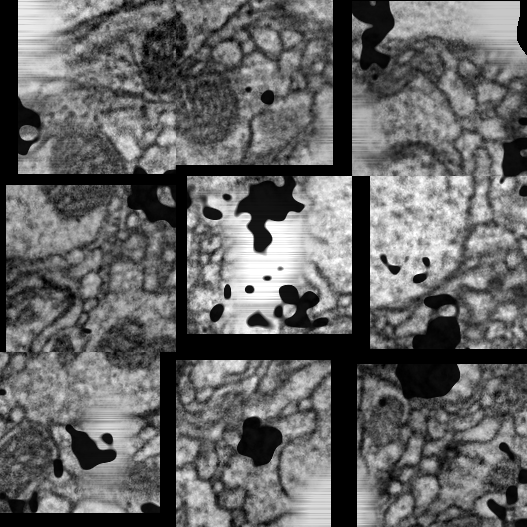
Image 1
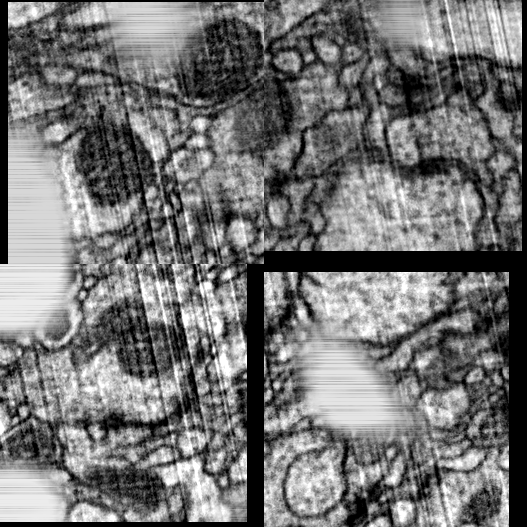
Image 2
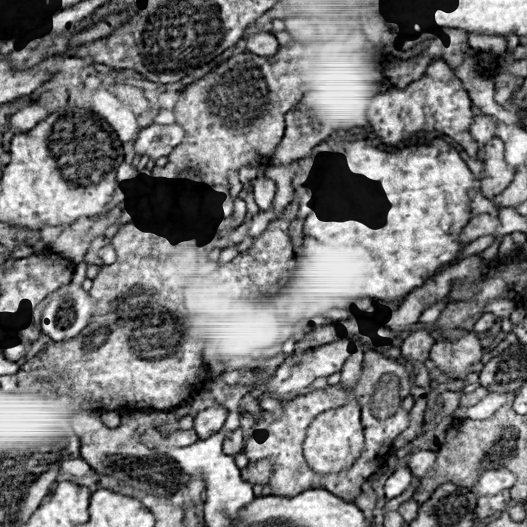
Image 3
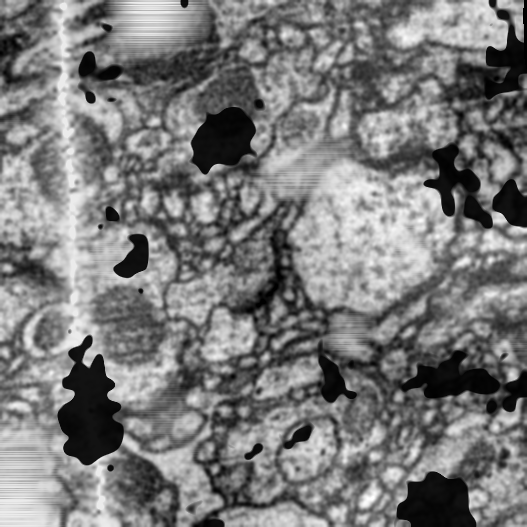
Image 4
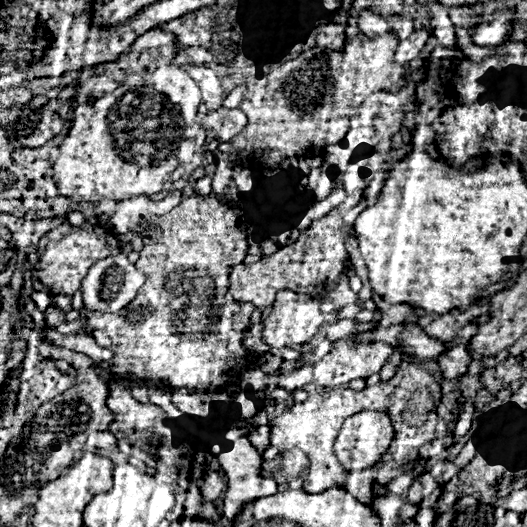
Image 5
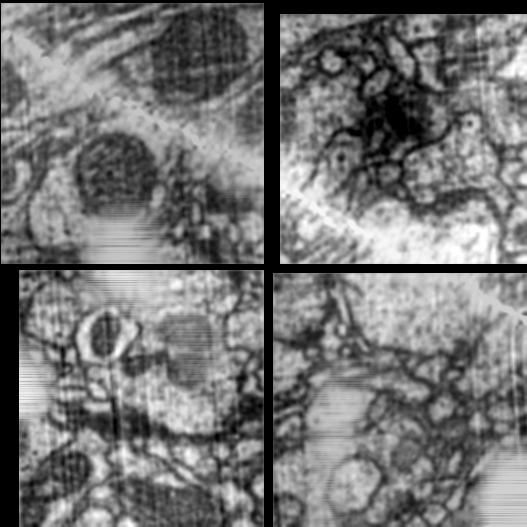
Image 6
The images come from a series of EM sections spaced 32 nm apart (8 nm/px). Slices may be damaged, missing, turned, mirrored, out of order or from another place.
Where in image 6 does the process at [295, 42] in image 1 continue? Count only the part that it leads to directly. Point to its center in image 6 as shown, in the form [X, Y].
[365, 62]

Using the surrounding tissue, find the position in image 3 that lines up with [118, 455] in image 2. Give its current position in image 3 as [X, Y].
[135, 442]

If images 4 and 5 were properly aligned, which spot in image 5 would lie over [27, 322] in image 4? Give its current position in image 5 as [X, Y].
[90, 275]

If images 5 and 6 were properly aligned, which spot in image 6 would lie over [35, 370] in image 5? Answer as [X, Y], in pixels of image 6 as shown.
[31, 425]

